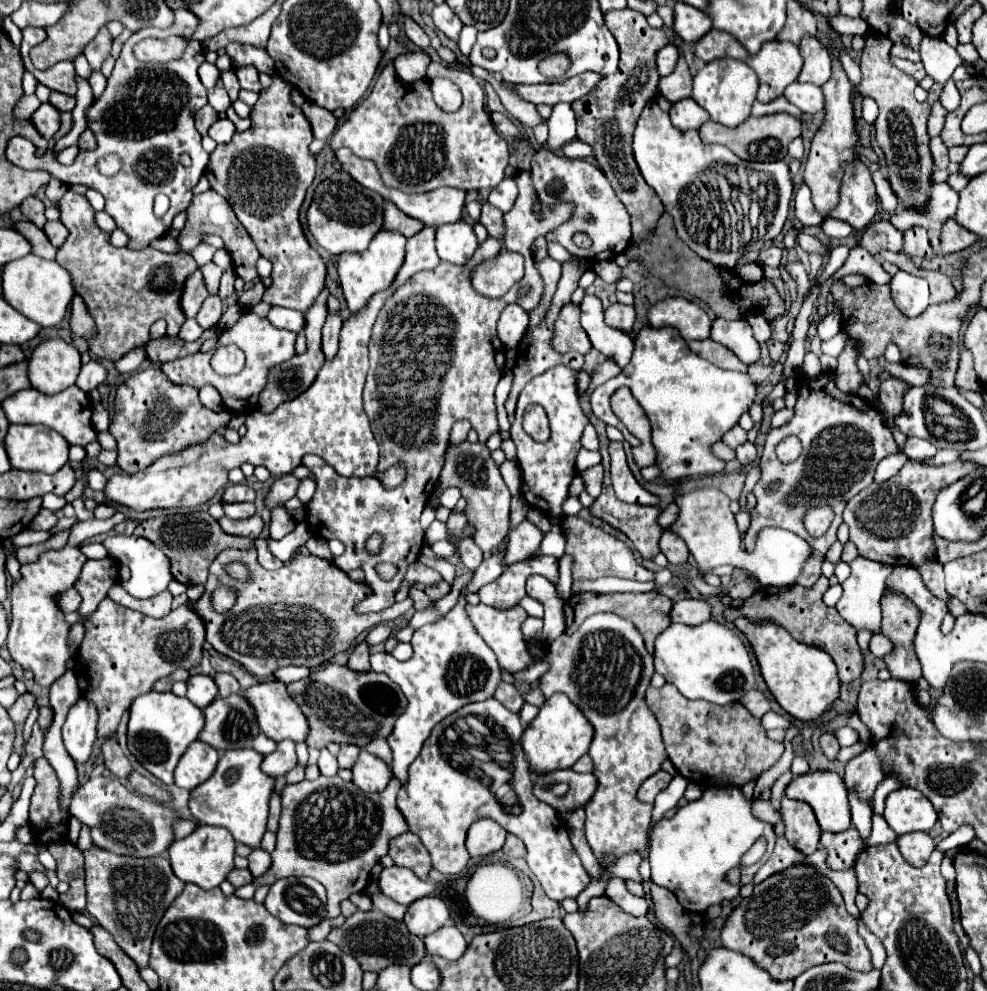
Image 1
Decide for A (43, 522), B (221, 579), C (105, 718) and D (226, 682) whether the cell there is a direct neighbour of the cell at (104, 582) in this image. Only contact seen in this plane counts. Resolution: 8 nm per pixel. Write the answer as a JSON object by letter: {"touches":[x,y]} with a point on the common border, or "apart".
{"A":"apart","B":"apart","C":{"touches":[96,607]},"D":"apart"}

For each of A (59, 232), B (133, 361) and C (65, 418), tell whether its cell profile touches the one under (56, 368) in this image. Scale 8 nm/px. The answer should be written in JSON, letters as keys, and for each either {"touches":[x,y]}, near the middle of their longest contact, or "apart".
{"A":"apart","B":"apart","C":{"touches":[51,393]}}

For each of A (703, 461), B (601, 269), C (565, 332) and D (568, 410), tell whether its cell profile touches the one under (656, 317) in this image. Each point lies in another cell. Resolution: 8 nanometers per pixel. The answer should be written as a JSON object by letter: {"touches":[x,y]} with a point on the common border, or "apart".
{"A":{"touches":[672,326]},"B":"apart","C":"apart","D":"apart"}

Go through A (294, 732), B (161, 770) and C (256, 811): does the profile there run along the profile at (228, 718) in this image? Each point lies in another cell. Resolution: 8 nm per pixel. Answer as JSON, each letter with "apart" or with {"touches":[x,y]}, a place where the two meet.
{"A":{"touches":[252,710]},"B":{"touches":[203,724]},"C":{"touches":[235,749]}}

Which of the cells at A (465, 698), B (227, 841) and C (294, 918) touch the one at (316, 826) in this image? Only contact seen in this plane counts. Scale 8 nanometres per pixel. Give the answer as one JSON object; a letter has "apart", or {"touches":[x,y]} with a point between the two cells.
{"A":{"touches":[398,779]},"B":"apart","C":{"touches":[312,878]}}

